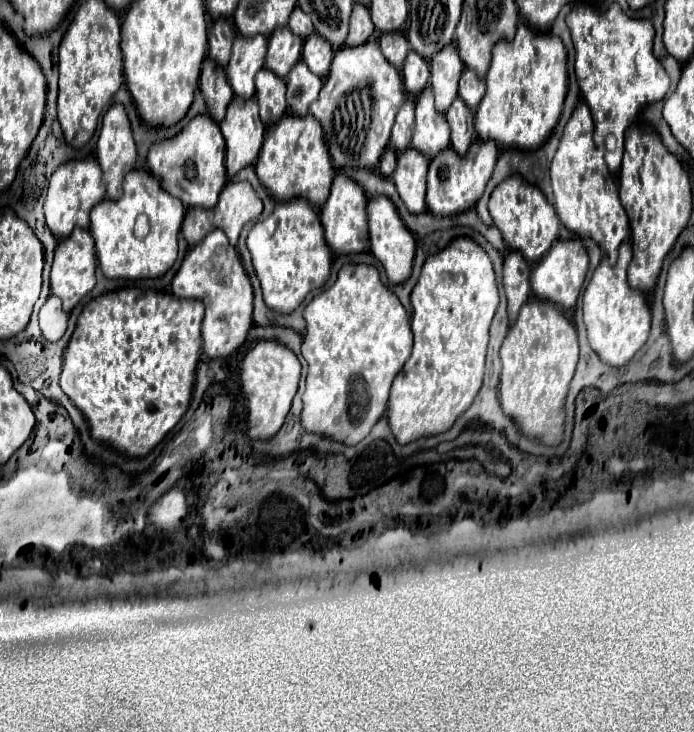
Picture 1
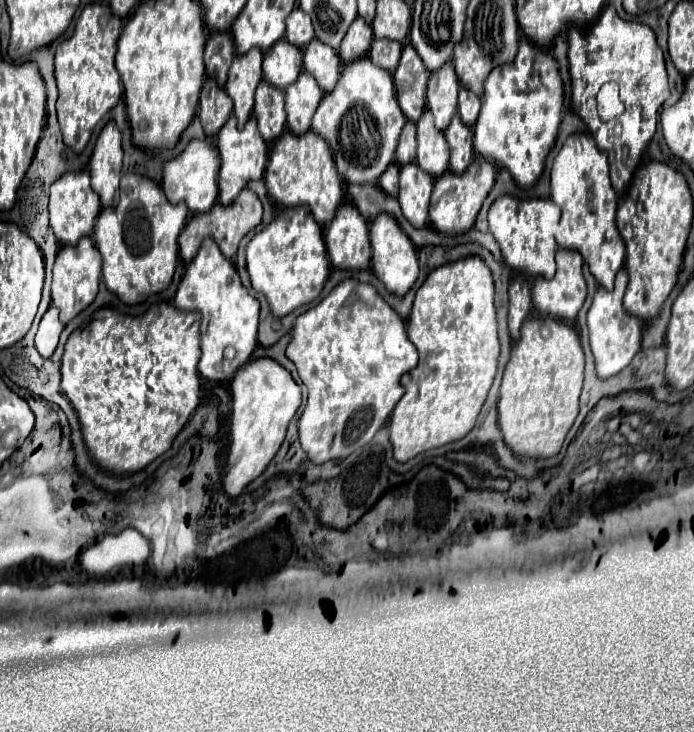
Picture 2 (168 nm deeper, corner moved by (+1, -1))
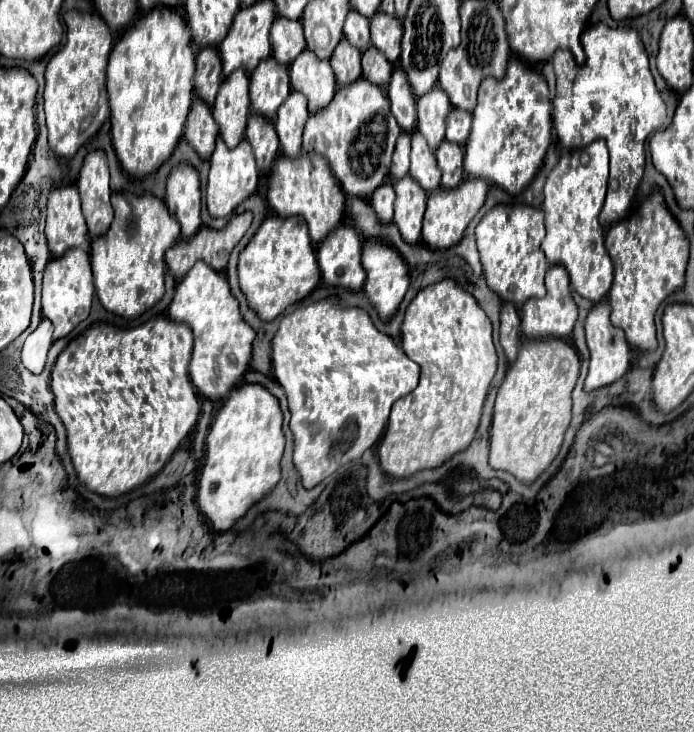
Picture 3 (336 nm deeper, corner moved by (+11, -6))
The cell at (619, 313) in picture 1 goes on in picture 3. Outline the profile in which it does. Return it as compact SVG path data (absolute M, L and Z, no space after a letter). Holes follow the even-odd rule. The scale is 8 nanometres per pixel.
M608 300L594 304L594 308L586 316L584 330L586 330L586 344L588 344L588 350L590 350L590 366L588 366L588 376L586 376L584 388L594 390L594 388L612 384L618 378L622 378L622 374L630 368L630 344L626 342L624 332L620 328L612 326Z

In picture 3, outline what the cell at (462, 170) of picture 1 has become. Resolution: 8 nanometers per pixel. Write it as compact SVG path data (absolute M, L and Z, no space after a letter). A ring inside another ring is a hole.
M464 178L460 186L452 190L444 190L444 188L434 190L426 202L426 214L424 214L424 226L422 226L424 244L432 248L450 248L458 244L464 236L466 226L482 208L486 194L488 194L488 182L484 182L482 178Z

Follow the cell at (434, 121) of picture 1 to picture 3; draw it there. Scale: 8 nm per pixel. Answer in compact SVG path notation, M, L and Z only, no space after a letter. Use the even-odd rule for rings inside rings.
M414 130L412 132L412 154L410 154L410 176L426 190L432 192L440 188L440 170L436 166L436 156L424 142L424 136Z

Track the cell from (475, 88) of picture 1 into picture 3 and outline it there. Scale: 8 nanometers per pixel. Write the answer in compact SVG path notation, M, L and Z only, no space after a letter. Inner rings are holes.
M452 108L450 116L448 116L448 126L446 126L446 140L462 146L470 134L470 122L472 122L470 112L464 112L460 108Z

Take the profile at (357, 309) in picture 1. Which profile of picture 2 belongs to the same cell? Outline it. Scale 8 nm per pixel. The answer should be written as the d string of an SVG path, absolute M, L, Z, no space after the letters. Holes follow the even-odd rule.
M346 279L336 285L318 305L298 315L286 357L296 365L302 383L308 387L308 403L298 421L300 445L316 465L344 461L356 449L372 441L376 431L388 421L394 405L404 395L400 383L404 373L418 365L418 349L406 335L406 321L368 283Z

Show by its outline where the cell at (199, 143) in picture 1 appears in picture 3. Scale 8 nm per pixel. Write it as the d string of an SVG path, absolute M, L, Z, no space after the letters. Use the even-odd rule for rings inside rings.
M184 162L172 168L166 178L166 196L164 202L182 226L182 236L190 238L200 226L200 208L202 208L202 194L200 194L200 176L198 170Z

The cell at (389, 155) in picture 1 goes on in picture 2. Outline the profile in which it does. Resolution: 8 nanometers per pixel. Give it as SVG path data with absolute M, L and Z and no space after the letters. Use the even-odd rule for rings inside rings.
M392 163L390 169L386 169L386 173L380 177L382 189L386 189L386 193L390 193L392 197L398 195L398 173L400 173L400 165Z

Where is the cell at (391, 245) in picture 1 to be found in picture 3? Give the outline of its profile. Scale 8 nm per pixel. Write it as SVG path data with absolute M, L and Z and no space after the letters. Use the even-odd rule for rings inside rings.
M368 238L362 246L362 266L366 270L366 282L364 282L364 294L368 300L376 306L382 320L388 320L400 306L406 290L408 290L408 266L400 258L398 250L392 250L392 246L384 242L376 242L374 238Z

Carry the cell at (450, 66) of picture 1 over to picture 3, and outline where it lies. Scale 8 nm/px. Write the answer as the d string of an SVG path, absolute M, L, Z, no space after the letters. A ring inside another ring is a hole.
M440 86L430 90L428 94L424 94L424 98L418 98L416 102L416 110L418 110L416 126L424 134L432 150L436 150L436 146L440 146L440 142L444 140L446 118L450 108L452 104L448 96L444 94L444 90L440 90Z

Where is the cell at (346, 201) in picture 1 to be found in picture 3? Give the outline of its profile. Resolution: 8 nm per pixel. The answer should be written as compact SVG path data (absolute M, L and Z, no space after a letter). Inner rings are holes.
M350 224L334 228L318 246L318 264L322 278L328 286L346 286L352 290L362 288L364 268L360 262L362 238Z

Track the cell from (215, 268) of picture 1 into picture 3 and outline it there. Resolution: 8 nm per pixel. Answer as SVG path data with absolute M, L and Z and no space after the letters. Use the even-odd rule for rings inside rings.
M196 262L178 282L168 312L172 320L188 324L194 332L194 350L188 368L192 384L210 400L224 398L246 372L254 340L254 330L242 318L226 276L212 270L206 262Z

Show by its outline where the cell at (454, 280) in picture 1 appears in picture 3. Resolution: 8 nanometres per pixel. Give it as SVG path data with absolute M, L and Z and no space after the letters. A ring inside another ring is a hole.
M454 278L440 280L422 288L410 302L402 322L402 350L420 366L420 384L412 392L412 398L400 398L390 412L390 420L382 442L378 446L380 468L392 478L406 478L424 468L436 468L452 454L464 450L474 438L480 422L482 406L496 372L498 356L492 342L492 324L476 298L466 292Z

